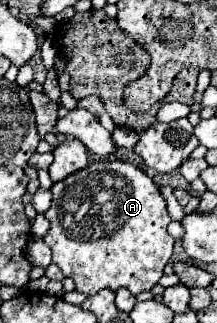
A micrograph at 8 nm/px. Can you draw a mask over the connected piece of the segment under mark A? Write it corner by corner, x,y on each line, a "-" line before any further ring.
122,160
90,162
86,168
56,182
50,192
52,206
44,214
50,222
50,230
44,234
44,242
52,250
52,262
64,272
64,276
74,280
78,292
94,296
102,288
128,288
132,294
138,294
158,284
164,266
172,256
174,238
166,232
172,218
158,186
146,172

